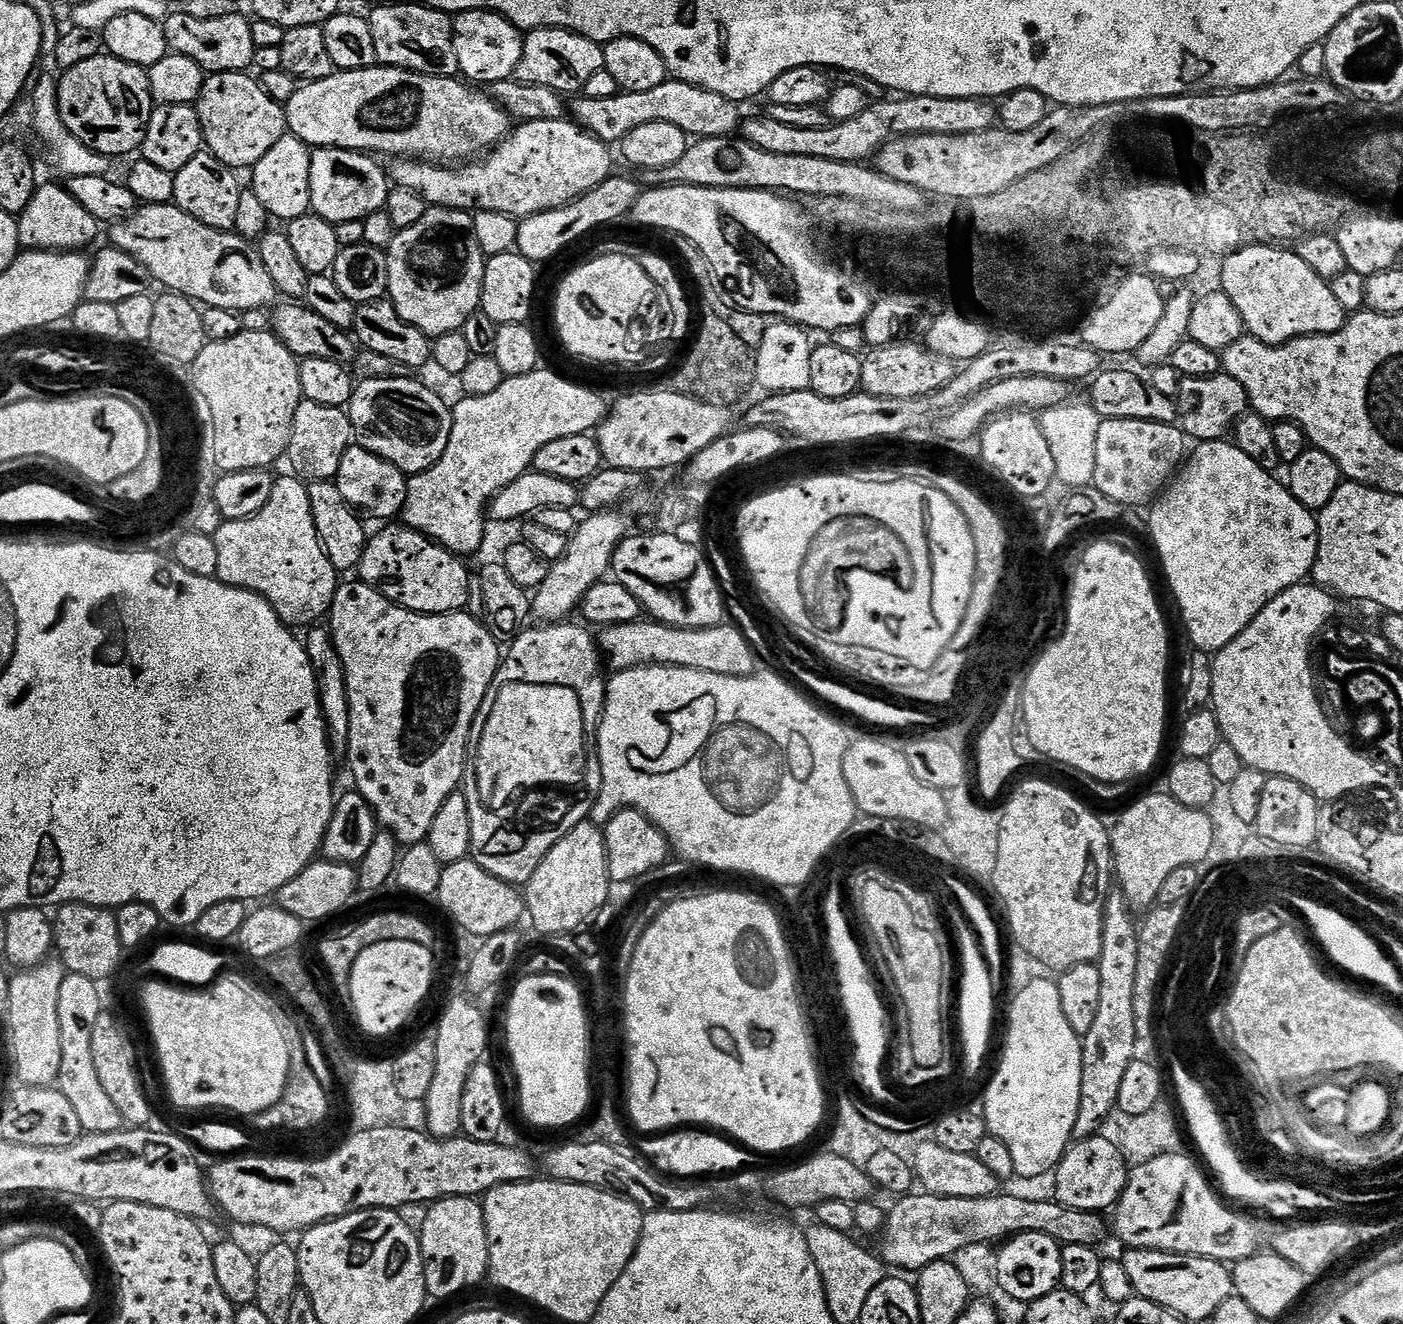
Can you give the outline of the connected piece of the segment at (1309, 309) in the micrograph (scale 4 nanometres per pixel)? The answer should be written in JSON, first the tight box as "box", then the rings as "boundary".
{"box":[1219,244,1346,344],"boundary":[[[1254,244],[1250,248],[1240,248],[1223,257],[1220,268],[1219,287],[1238,306],[1247,335],[1267,344],[1284,344],[1287,340],[1297,340],[1300,336],[1334,334],[1344,325],[1346,313],[1337,298],[1331,283],[1319,277],[1295,251],[1280,246]]]}

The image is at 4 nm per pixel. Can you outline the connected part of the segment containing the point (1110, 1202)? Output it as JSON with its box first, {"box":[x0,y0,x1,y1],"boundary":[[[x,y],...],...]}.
{"box":[1054,1134,1129,1214],"boundary":[[[1099,1134],[1069,1144],[1064,1157],[1054,1169],[1056,1194],[1054,1200],[1074,1211],[1104,1214],[1115,1209],[1128,1181],[1129,1165],[1124,1165],[1123,1151]]]}

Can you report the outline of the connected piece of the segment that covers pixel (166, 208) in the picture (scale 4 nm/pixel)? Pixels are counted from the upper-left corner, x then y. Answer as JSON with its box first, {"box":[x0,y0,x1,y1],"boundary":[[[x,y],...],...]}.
{"box":[110,202,278,312],"boundary":[[[175,202],[162,205],[144,204],[137,207],[135,214],[130,218],[111,225],[110,232],[111,247],[132,255],[144,264],[157,285],[165,284],[163,287],[167,291],[182,294],[201,306],[209,304],[210,307],[221,308],[224,312],[256,312],[267,304],[277,303],[278,291],[274,278],[270,278],[259,251],[249,241],[236,235],[235,231],[214,230],[198,222],[198,218],[190,218],[190,214],[186,214],[186,210],[182,210]]]}

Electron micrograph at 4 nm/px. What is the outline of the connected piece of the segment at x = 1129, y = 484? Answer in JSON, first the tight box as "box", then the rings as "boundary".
{"box":[1091,419,1186,506],"boundary":[[[1101,419],[1091,460],[1092,484],[1121,506],[1151,505],[1177,475],[1186,456],[1184,442],[1186,436],[1175,423]]]}

